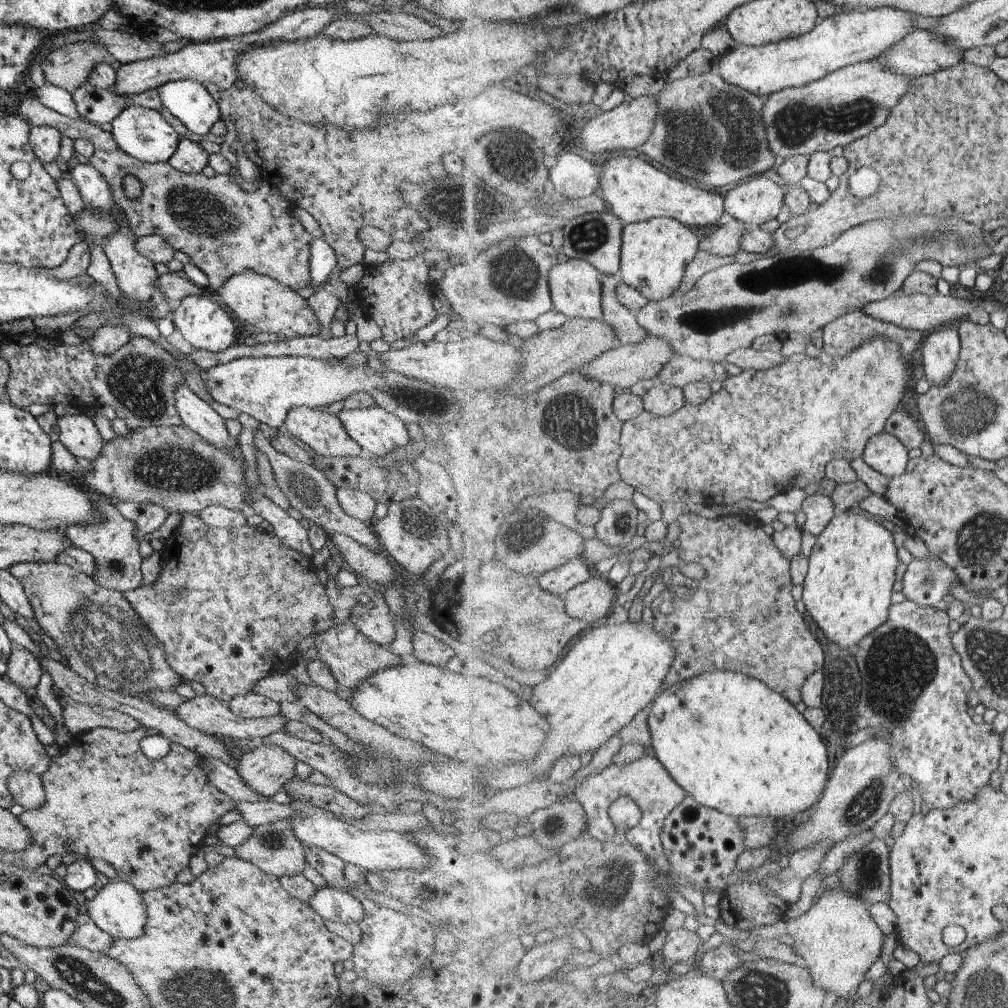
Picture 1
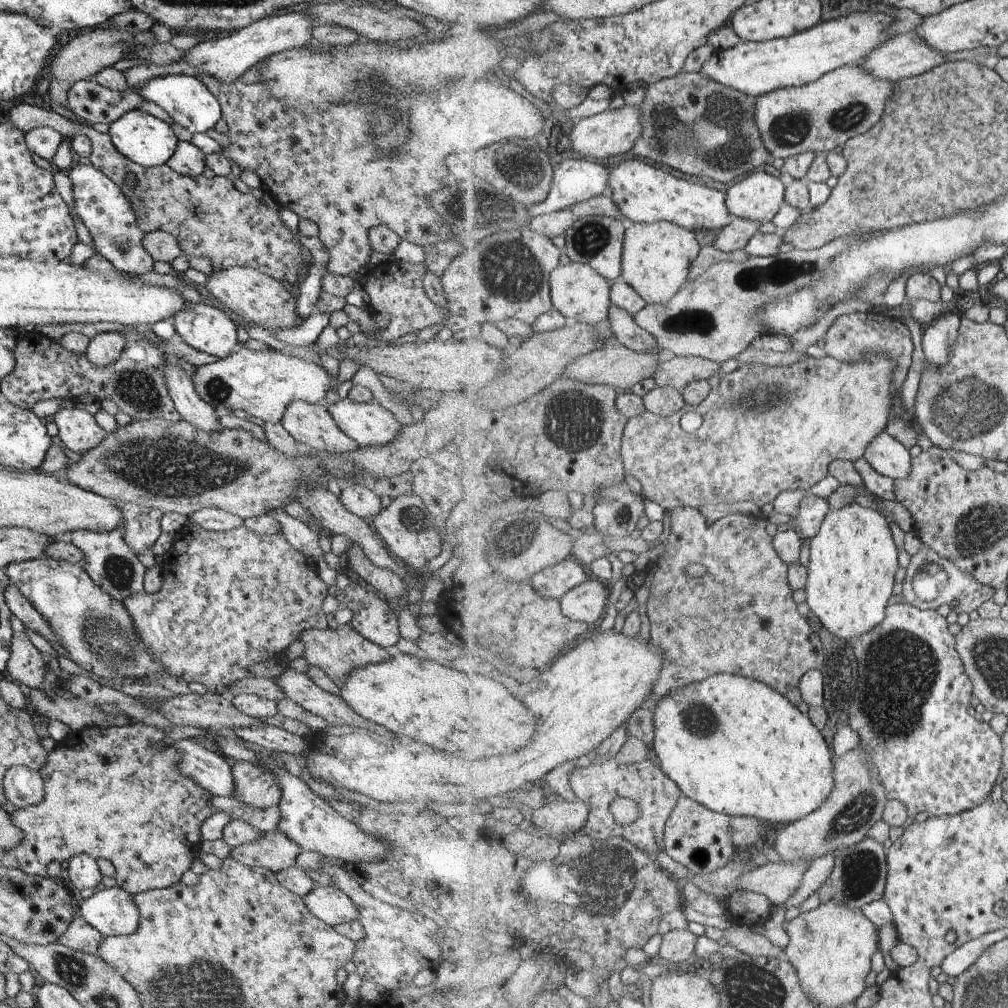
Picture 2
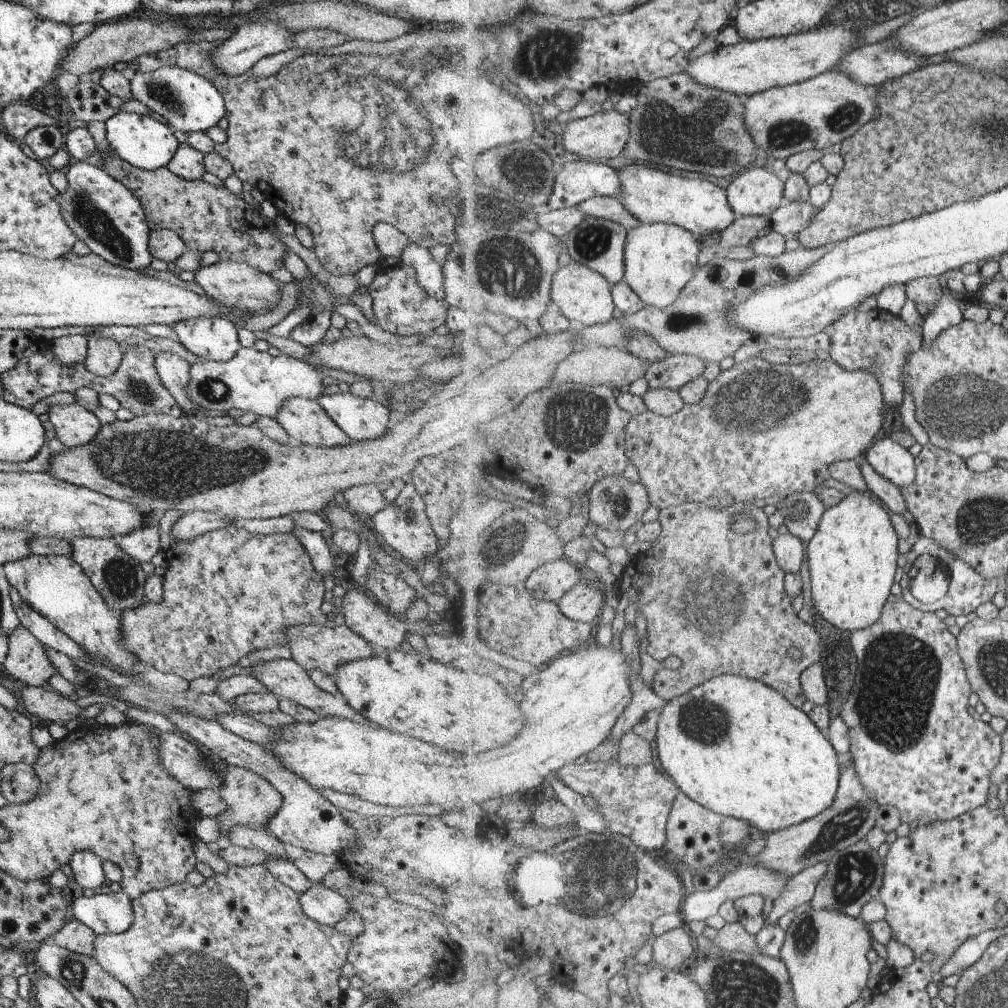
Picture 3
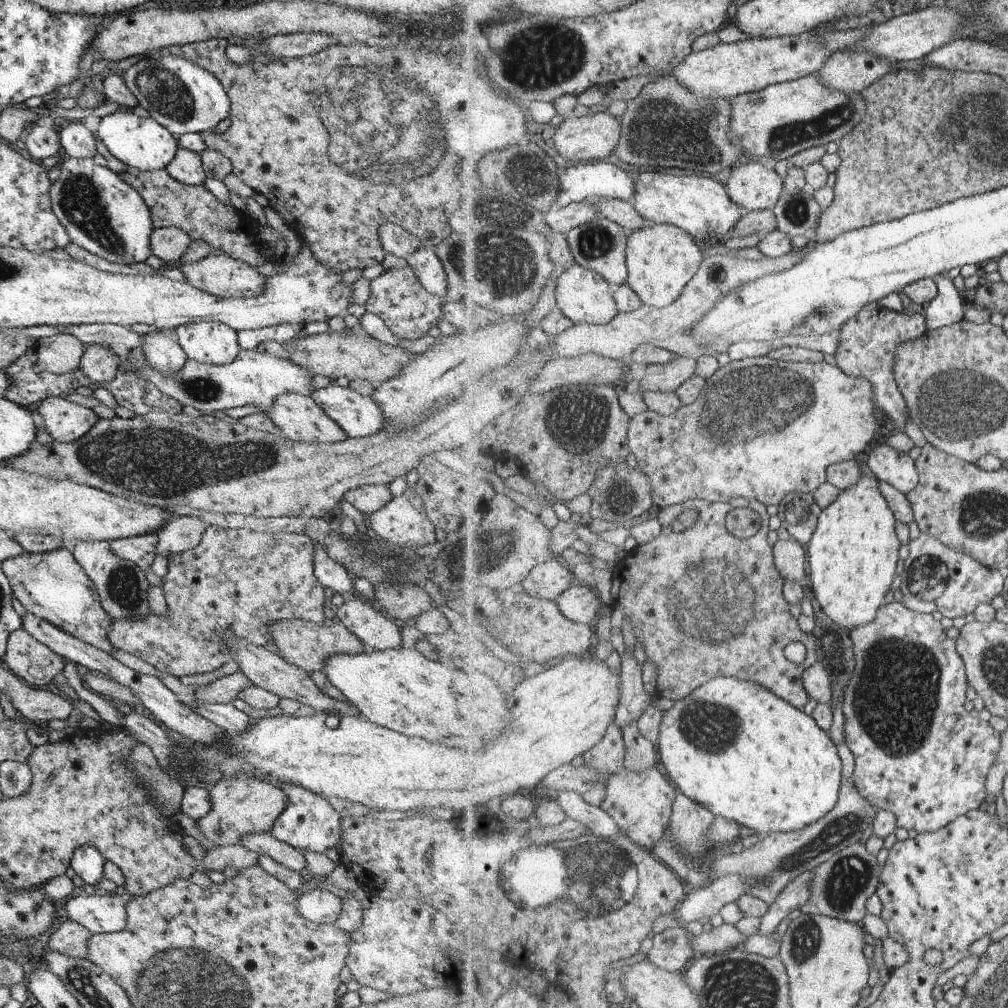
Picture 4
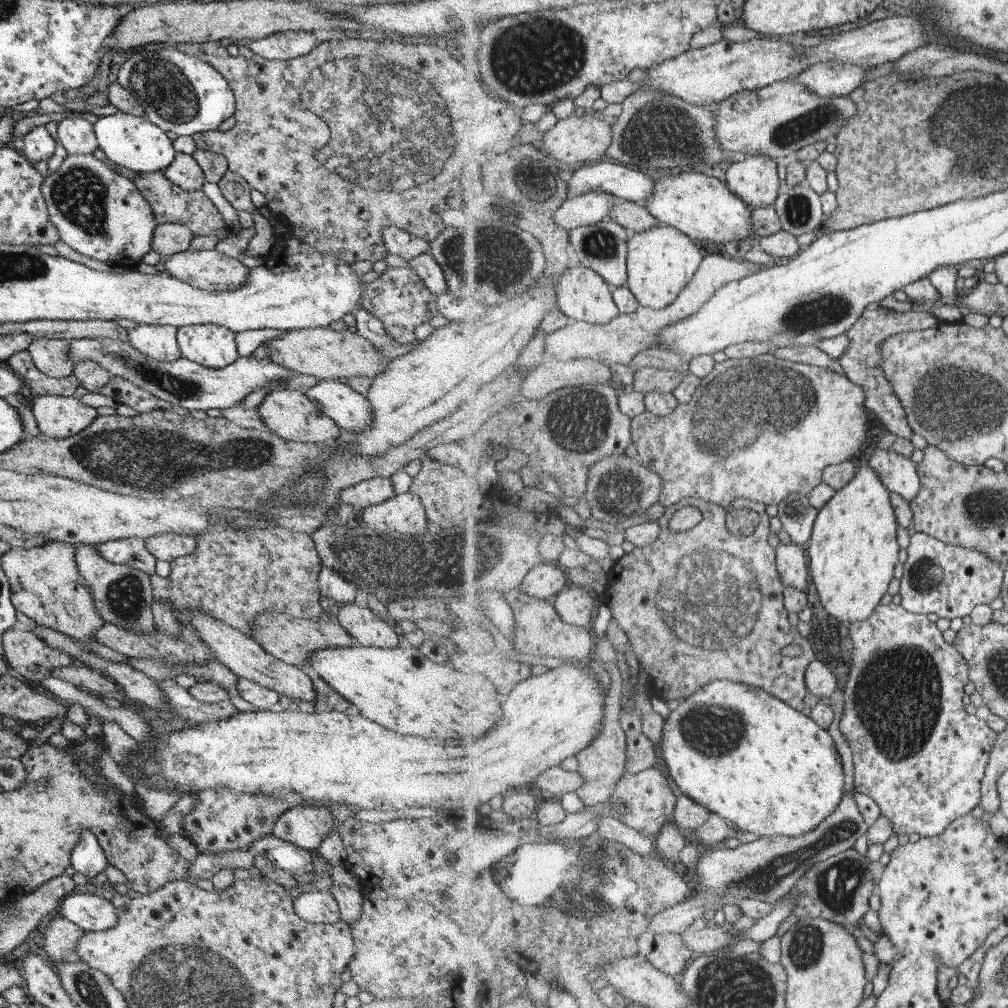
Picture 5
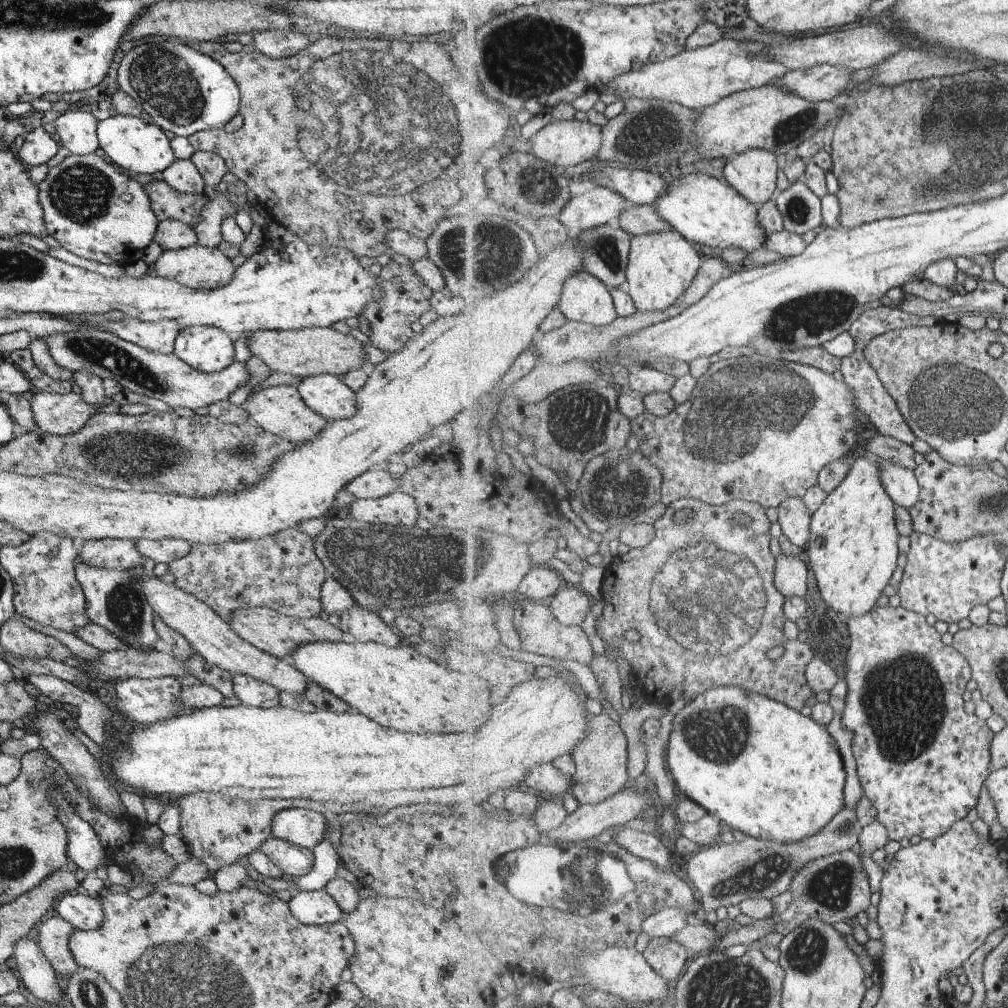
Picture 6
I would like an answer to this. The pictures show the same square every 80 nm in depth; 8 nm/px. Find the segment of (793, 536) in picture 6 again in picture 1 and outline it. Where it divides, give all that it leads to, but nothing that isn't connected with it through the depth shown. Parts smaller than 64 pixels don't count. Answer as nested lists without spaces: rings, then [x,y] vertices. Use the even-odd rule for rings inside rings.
[[[815,493],[805,500],[802,513],[805,514],[803,530],[817,538],[837,512],[831,496],[821,496]]]

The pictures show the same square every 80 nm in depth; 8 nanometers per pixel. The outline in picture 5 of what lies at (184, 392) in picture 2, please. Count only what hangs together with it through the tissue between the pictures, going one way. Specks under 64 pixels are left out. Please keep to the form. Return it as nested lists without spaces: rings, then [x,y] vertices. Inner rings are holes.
[[[138,324],[132,329],[127,329],[127,340],[130,346],[139,350],[141,354],[153,360],[177,360],[181,357],[176,342],[176,330],[170,325],[145,325]]]

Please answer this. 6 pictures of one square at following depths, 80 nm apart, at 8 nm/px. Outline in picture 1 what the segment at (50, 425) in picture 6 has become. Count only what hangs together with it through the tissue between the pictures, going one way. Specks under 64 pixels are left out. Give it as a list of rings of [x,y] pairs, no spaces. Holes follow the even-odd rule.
[[[79,413],[59,416],[56,422],[54,429],[59,435],[58,442],[70,455],[88,461],[95,460],[95,456],[99,456],[102,440],[91,417]]]

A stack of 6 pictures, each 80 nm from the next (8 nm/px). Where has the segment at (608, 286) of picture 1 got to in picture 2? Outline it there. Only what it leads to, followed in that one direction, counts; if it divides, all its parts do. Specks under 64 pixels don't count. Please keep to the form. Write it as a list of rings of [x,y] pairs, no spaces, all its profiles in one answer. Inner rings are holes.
[[[612,304],[607,323],[615,340],[622,346],[627,346],[635,352],[656,352],[658,350],[659,342],[657,338],[637,324],[634,316],[629,314],[627,310]]]

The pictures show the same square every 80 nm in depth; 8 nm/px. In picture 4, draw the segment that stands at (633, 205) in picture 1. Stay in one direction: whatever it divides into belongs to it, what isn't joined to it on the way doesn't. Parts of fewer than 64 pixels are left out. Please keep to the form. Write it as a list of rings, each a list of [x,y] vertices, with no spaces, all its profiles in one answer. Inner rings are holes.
[[[644,172],[637,173],[636,176],[639,182],[633,204],[637,212],[652,224],[679,226],[698,241],[714,236],[723,241],[729,239],[746,212],[741,204],[731,200],[726,185],[704,174],[677,176],[665,172]]]

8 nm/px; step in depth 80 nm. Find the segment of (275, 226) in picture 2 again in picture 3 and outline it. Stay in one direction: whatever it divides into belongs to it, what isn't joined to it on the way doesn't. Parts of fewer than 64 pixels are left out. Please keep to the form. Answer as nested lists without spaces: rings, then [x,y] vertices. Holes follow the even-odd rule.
[[[26,102],[9,103],[1,112],[1,122],[6,136],[21,143],[22,138],[35,127],[55,126],[55,119],[39,111],[35,104]],[[111,148],[100,157],[101,169],[132,192],[141,204],[149,231],[173,230],[188,250],[213,251],[219,260],[243,262],[267,275],[283,267],[283,256],[288,248],[277,238],[274,222],[265,218],[253,204],[247,204],[241,195],[231,193],[225,185],[213,186],[200,178],[185,180],[169,172],[166,166],[144,171],[121,160]]]

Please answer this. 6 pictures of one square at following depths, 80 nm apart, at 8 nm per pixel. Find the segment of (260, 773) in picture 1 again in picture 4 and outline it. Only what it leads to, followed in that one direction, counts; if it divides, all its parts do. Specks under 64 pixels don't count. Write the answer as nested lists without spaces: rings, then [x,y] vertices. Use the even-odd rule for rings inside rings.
[[[237,776],[223,778],[223,780],[217,781],[208,790],[208,793],[210,809],[203,817],[195,820],[195,827],[207,841],[213,843],[213,846],[235,846],[239,845],[243,835],[270,832],[273,822],[275,822],[277,816],[283,812],[283,808],[290,801],[283,788],[258,778],[237,778]]]

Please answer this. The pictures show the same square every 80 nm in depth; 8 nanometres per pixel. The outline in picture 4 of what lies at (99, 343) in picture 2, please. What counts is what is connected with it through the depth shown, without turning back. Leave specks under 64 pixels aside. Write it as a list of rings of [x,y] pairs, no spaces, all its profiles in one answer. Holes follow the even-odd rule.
[[[101,344],[85,346],[78,370],[93,384],[105,384],[116,376],[117,356],[112,348]]]

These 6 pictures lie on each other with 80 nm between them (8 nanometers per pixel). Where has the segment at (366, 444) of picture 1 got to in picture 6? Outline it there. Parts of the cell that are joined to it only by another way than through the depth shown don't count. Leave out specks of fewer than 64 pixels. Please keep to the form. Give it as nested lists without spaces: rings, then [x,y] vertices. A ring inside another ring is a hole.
[[[311,374],[311,376],[302,377],[303,381],[295,387],[299,398],[303,400],[303,404],[313,410],[315,414],[319,414],[325,420],[342,420],[349,418],[355,414],[355,393],[345,384],[329,374]]]

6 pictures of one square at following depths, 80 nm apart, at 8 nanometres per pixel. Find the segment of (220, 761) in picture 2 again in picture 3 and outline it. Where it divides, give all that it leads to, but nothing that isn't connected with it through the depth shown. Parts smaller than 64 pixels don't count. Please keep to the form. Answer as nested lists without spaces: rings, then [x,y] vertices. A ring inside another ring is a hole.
[[[158,731],[157,740],[161,742],[158,751],[162,765],[172,771],[169,776],[181,786],[192,790],[211,788],[214,792],[221,786],[223,776],[201,756],[195,744],[171,732]]]

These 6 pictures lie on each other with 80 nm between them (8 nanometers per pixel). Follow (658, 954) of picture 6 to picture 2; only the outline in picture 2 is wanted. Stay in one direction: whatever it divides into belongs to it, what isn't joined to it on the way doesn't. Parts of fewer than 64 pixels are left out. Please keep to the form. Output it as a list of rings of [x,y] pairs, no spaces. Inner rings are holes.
[[[675,930],[663,935],[659,956],[665,961],[665,966],[674,965],[689,960],[693,956],[695,948],[697,948],[697,936],[691,930]]]

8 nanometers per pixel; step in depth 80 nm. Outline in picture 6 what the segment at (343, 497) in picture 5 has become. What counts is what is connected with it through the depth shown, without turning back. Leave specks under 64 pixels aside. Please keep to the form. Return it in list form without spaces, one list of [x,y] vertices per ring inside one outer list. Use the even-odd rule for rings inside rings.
[[[382,468],[370,469],[346,483],[343,488],[357,500],[361,498],[380,498],[399,490],[398,481],[391,478],[387,470]]]

